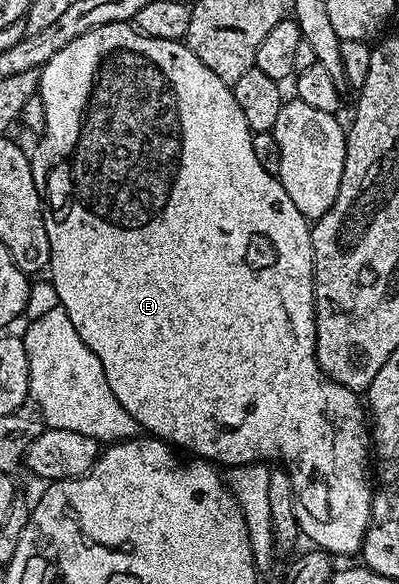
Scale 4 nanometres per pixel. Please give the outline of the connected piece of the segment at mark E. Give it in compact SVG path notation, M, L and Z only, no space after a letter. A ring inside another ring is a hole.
M117 22L116 24L104 24L100 28L92 28L92 32L84 32L84 36L76 36L72 44L64 44L52 60L48 60L40 67L38 76L38 94L44 102L44 127L42 134L37 139L38 147L32 150L32 161L30 167L36 180L38 195L42 197L42 219L44 228L48 232L48 244L50 245L50 264L48 275L54 281L54 294L57 305L63 306L68 312L68 317L72 319L72 324L76 324L76 332L80 332L80 340L96 352L100 364L104 364L104 372L108 376L108 388L112 388L112 393L120 404L128 411L128 416L132 416L138 421L139 427L147 435L161 438L163 443L171 447L179 448L183 446L186 450L191 450L199 459L205 460L211 464L217 464L222 468L232 466L243 466L270 458L283 458L285 465L290 472L292 488L294 489L294 501L296 503L294 511L298 521L298 529L303 535L311 538L313 545L319 550L326 551L331 556L337 554L357 555L362 549L362 541L366 535L366 530L370 527L370 509L374 499L375 487L372 485L372 434L368 429L368 414L364 409L357 393L340 384L336 384L328 378L320 368L318 357L316 356L316 324L314 323L314 253L312 252L312 240L310 239L311 223L302 215L300 208L292 204L288 192L284 192L281 182L275 175L264 172L264 167L256 161L256 156L252 149L252 140L254 134L248 128L248 120L244 120L244 112L240 112L240 104L236 104L234 91L196 52L192 52L185 41L176 40L156 40L152 36L144 36L134 29L130 22Z

